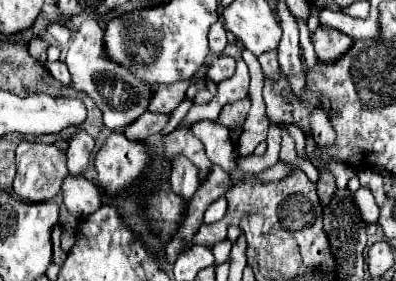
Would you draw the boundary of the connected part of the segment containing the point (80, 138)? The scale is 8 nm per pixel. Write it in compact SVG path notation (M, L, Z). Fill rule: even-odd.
M77 130L77 134L73 134L69 138L67 168L71 174L85 172L85 168L89 164L89 156L93 152L93 146L95 146L95 140L85 130Z

